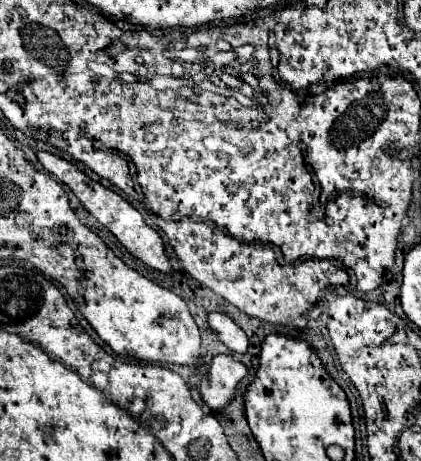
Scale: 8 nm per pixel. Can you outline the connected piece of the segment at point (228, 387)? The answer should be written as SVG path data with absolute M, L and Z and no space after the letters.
M216 355L210 363L210 373L200 383L204 403L218 411L230 405L238 383L248 375L248 369L230 355Z

